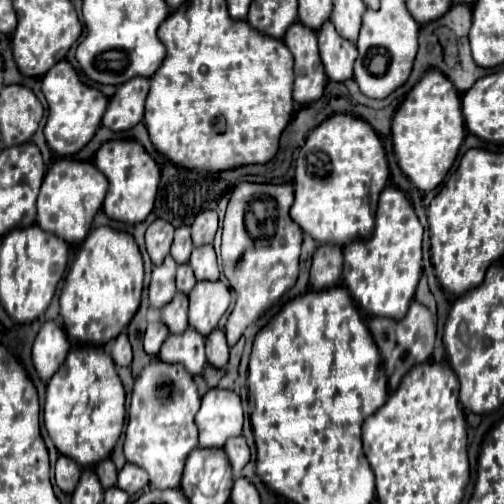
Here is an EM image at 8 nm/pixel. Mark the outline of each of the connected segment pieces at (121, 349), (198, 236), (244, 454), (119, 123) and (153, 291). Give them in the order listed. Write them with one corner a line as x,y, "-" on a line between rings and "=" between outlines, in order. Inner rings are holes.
122,332
122,334
114,340
112,358
114,358
116,366
130,366
130,362
132,362
132,346
130,346
130,342
128,342
126,332
=
204,210
196,216
194,224
192,224
192,240
194,246
198,244
210,244
214,240
218,228
218,214
214,210
=
236,436
236,438
230,438
224,446
224,452
228,454
228,460
232,464
232,470
234,470
234,476
240,476
242,468
248,464
250,460
250,448
244,440
244,436
=
134,76
132,80
120,84
116,94
110,98
104,112
102,124
114,132
128,130
144,118
144,100
148,94
150,80
144,76
=
166,256
160,266
154,266
152,280
148,286
150,306
162,308
164,304
168,304
174,298
174,292
176,292
174,276
176,276
176,262
172,256

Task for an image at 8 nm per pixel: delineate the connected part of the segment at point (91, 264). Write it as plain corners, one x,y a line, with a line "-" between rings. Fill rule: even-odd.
110,226
92,228
80,244
60,292
60,316
72,340
104,346
122,332
140,306
144,286
142,254
134,236

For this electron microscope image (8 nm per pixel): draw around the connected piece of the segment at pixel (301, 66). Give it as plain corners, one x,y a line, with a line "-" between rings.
294,22
286,30
284,44
294,56
294,102
306,106
322,96
326,84
326,72
318,56
316,32

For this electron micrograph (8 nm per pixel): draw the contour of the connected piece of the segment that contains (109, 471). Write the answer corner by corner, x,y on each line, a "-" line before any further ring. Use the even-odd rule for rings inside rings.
110,458
98,462
98,464
94,466
94,472
98,474
102,488
110,488
110,486
116,484
116,466
114,466
114,462
112,462

